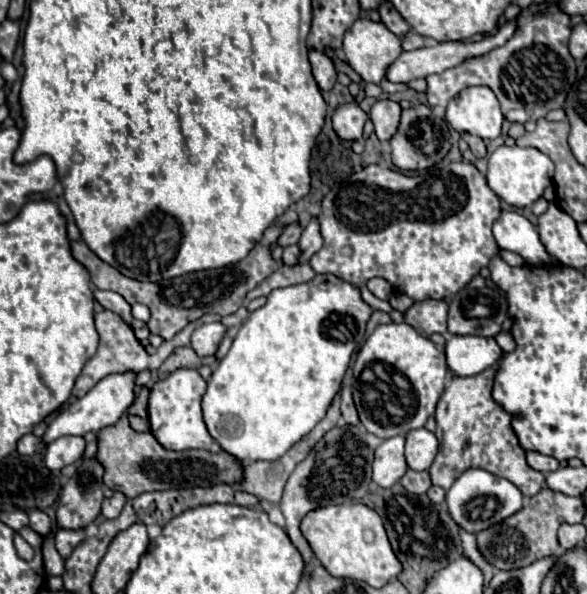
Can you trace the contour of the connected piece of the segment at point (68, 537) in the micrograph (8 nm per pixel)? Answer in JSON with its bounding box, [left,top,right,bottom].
[56,530,84,558]

